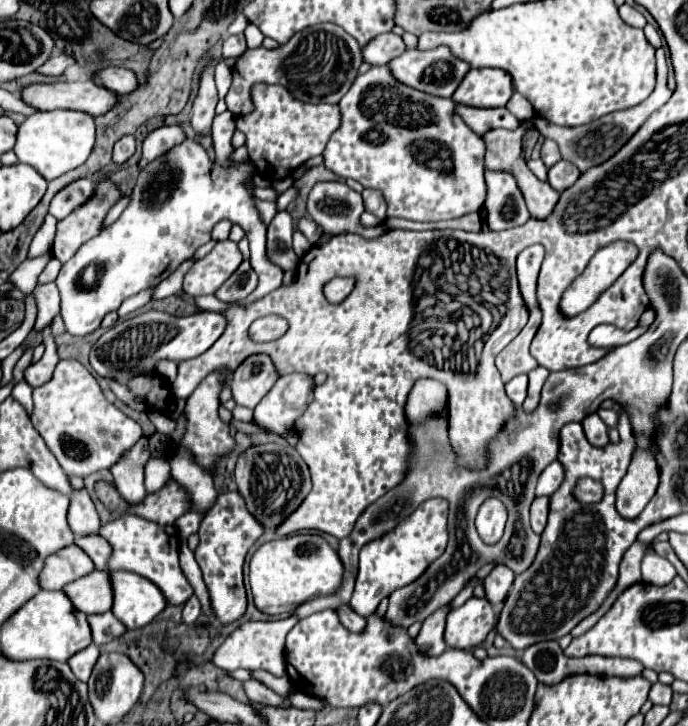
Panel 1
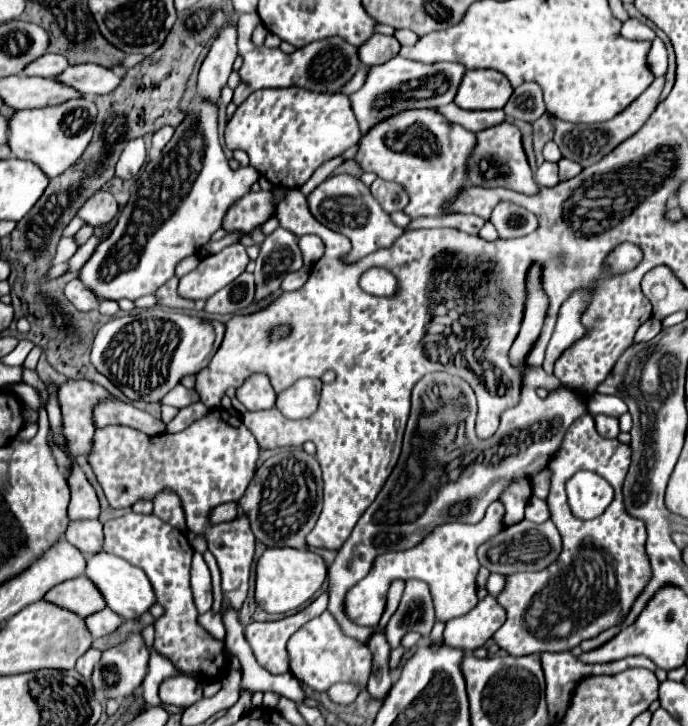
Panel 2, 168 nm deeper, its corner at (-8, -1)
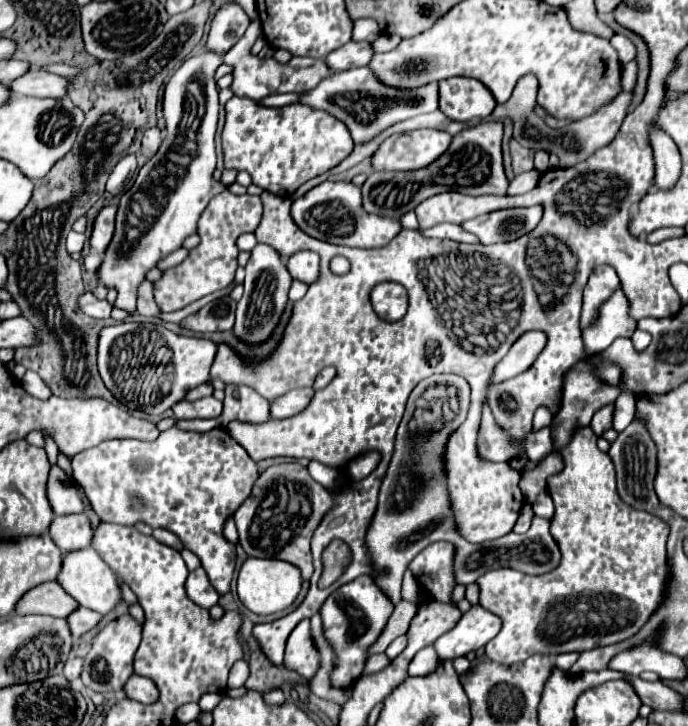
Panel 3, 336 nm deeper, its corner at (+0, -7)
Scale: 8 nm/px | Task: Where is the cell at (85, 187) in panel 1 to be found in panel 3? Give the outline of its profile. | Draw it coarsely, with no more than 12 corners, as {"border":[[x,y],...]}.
{"border":[[105,206],[93,224],[91,248],[105,254],[117,206]]}

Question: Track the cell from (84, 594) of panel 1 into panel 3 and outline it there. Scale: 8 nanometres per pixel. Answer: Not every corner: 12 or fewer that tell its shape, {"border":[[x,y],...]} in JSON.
{"border":[[57,582],[27,592],[15,614],[65,618],[77,602]]}

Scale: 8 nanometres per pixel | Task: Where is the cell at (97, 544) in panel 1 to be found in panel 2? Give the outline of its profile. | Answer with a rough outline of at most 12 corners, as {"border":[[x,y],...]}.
{"border":[[99,520],[69,522],[65,540],[83,554],[103,550]]}

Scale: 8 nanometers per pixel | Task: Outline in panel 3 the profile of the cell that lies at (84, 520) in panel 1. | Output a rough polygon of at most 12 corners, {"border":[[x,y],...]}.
{"border":[[51,466],[47,500],[57,516],[83,510],[77,490]]}

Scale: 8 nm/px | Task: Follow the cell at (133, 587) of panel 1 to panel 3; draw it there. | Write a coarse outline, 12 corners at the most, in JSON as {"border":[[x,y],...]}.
{"border":[[93,546],[65,554],[57,582],[79,606],[107,614],[117,574]]}

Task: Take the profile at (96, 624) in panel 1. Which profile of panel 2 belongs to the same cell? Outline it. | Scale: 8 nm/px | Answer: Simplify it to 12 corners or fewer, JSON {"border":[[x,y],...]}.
{"border":[[109,608],[87,616],[93,638],[115,632],[123,618]]}

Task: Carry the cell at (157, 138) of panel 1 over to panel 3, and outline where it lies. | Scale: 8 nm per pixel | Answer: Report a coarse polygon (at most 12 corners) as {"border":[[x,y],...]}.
{"border":[[149,128],[143,134],[143,148],[157,150],[161,130]]}

